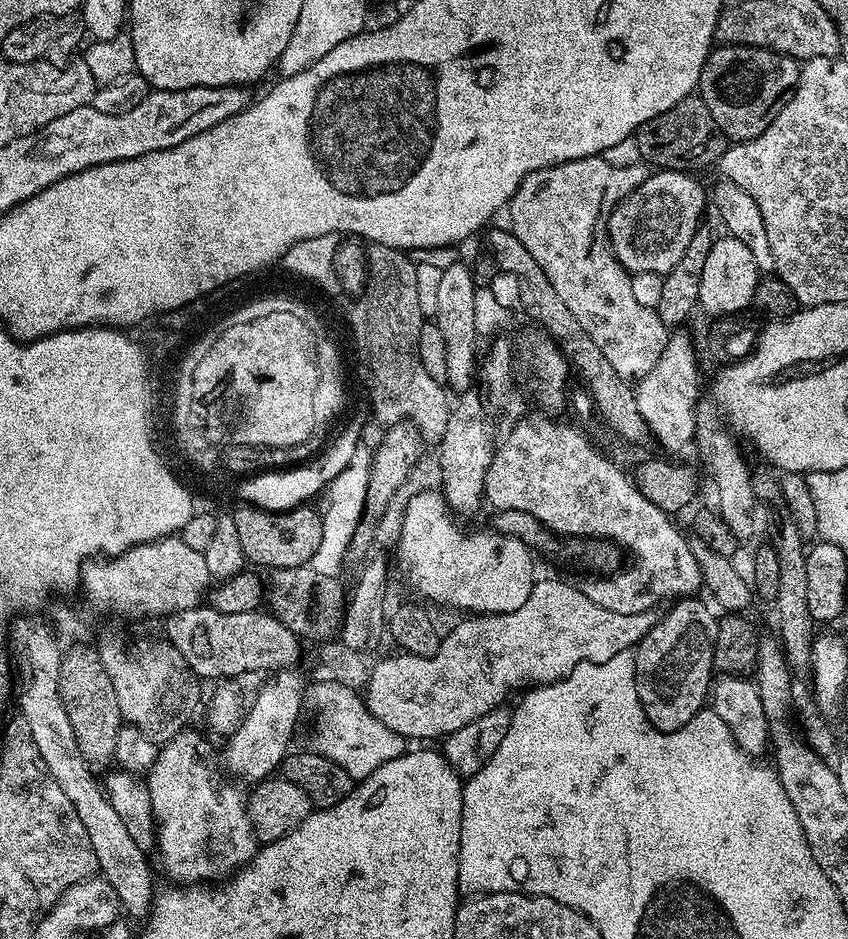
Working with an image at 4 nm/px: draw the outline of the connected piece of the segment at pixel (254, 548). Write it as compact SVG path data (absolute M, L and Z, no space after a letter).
M241 503L239 507L240 509L232 512L232 516L238 528L245 561L249 565L261 564L267 570L311 565L323 536L323 522L319 511L315 512L311 506L299 506L287 512L267 512L266 509L245 503Z

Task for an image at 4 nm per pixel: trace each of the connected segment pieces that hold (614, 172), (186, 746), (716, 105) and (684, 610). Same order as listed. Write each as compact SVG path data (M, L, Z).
M603 155L578 158L574 162L562 162L530 173L518 186L506 208L506 212L512 215L510 231L518 238L518 242L522 242L522 246L526 246L526 250L530 250L534 262L542 266L542 274L550 278L550 286L554 286L558 298L566 302L566 310L570 310L570 314L582 322L582 330L594 338L594 346L606 354L610 366L614 366L620 377L629 382L635 382L654 370L658 358L662 358L670 330L662 318L658 318L655 308L641 306L636 301L634 290L630 290L631 275L616 261L601 228L617 204L635 188L640 188L649 175L649 165L644 162L634 166L610 166Z
M182 731L157 751L154 766L146 773L148 797L152 803L152 818L156 821L155 851L160 851L160 864L169 876L169 881L180 886L203 885L205 882L220 882L239 868L252 861L258 847L256 831L248 817L248 802L245 793L232 784L223 784L216 772L200 757L196 747L200 740Z
M720 44L708 53L702 66L698 95L706 102L710 118L714 118L729 141L758 138L758 134L782 114L782 106L794 98L800 70L801 65L795 58L769 48L753 44Z
M699 598L677 599L671 605L668 613L657 619L640 643L634 649L636 658L636 685L638 698L642 706L652 710L648 713L648 720L660 732L676 732L682 726L692 721L694 710L705 707L710 696L710 689L714 683L714 650L716 649L716 621L717 613L712 613Z

